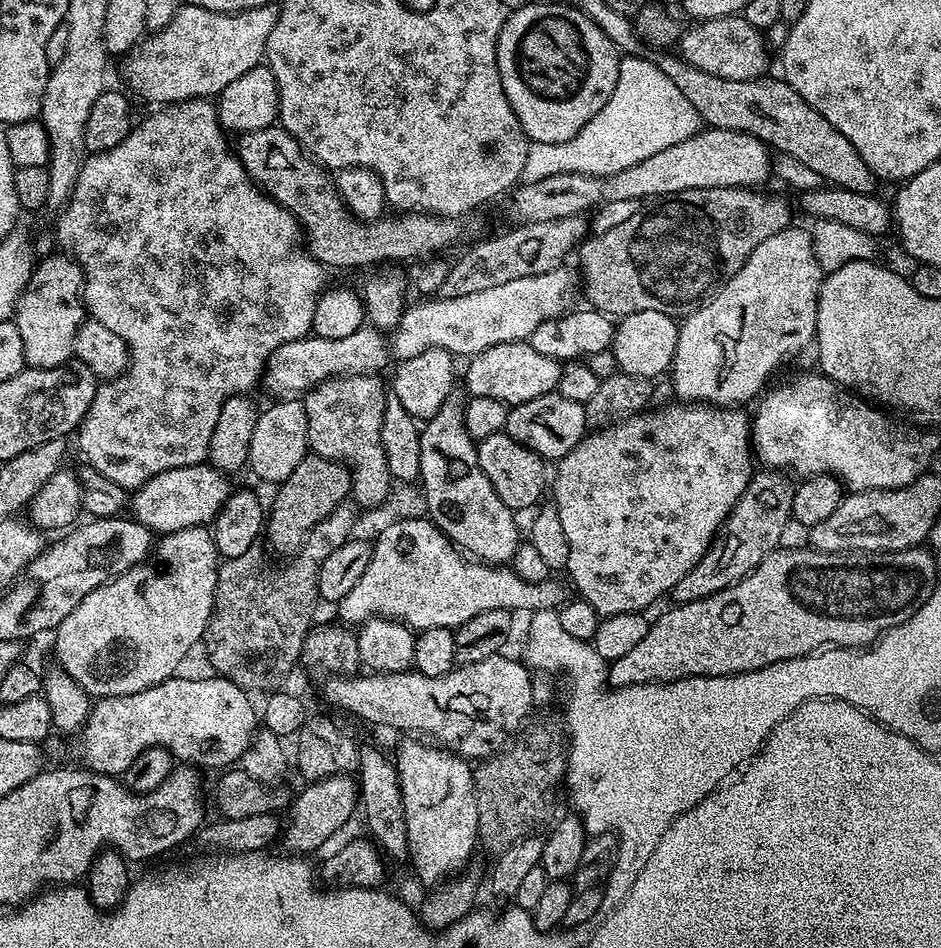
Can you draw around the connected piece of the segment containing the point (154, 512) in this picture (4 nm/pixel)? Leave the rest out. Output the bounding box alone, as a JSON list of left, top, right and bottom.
[131,462,230,534]

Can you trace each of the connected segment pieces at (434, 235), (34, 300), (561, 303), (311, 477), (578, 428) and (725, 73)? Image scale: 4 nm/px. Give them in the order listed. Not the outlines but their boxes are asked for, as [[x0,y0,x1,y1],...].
[[238,126,457,269],[14,255,86,368],[391,266,578,361],[265,454,352,556],[503,391,587,462],[678,15,770,80]]

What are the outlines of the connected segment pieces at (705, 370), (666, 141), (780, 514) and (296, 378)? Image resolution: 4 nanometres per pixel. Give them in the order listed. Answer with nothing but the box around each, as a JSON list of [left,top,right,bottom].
[[670,226,826,406],[523,55,701,184],[670,470,796,604],[262,327,388,398]]

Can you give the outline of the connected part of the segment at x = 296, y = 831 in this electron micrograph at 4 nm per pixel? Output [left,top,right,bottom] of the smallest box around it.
[282,774,358,854]

